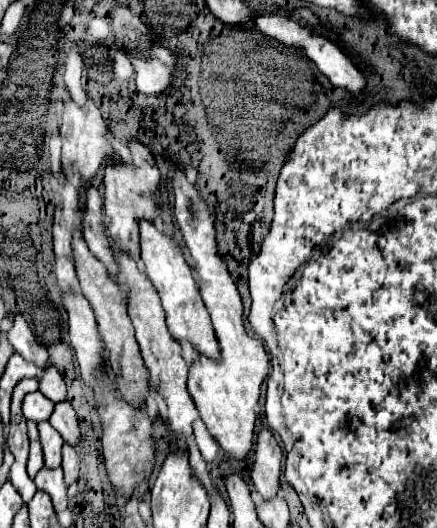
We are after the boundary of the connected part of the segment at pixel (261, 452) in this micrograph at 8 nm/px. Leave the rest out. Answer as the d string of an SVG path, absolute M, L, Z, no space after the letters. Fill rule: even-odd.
M259 428L253 444L251 480L255 490L263 498L273 498L279 494L279 472L283 462L283 450L279 448L275 436L267 428Z

